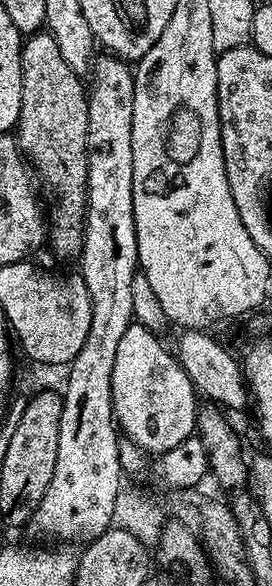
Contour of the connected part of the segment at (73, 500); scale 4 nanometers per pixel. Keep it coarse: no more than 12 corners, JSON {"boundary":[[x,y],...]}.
{"boundary":[[90,68],[90,331],[30,520],[87,545],[122,490],[114,357],[134,321],[133,68]]}

